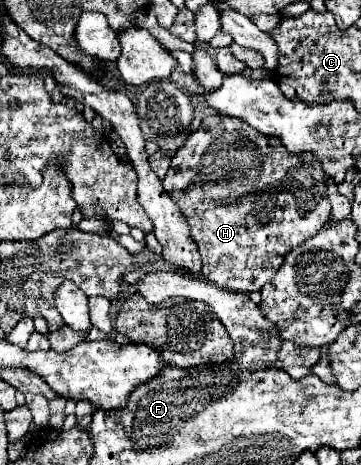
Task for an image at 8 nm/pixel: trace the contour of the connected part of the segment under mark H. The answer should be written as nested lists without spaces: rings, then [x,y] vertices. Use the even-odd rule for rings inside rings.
[[[212,114],[202,120],[200,128],[172,156],[162,182],[188,222],[190,236],[202,256],[202,276],[224,290],[260,290],[276,274],[278,266],[282,266],[284,254],[312,238],[330,216],[326,176],[318,158],[306,152],[290,153],[276,136],[258,134],[252,126],[222,114]]]

